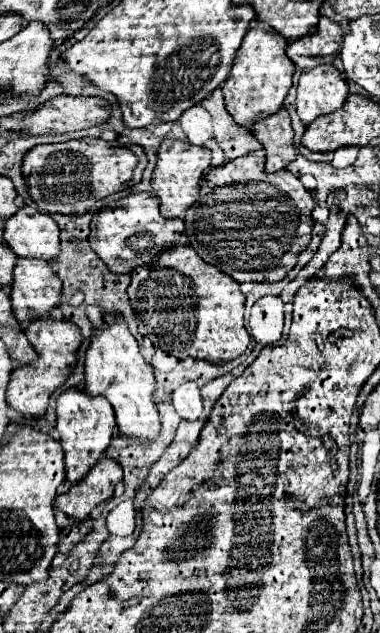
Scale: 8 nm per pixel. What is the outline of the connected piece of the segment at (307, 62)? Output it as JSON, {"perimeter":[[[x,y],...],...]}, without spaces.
{"perimeter":[[[323,16],[317,24],[317,32],[287,44],[287,56],[293,60],[295,66],[307,70],[321,64],[321,56],[335,56],[341,42],[343,26]]]}

